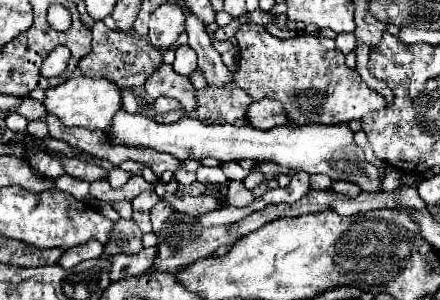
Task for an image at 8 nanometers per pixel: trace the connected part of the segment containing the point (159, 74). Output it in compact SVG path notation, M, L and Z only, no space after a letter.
M162 63L148 79L146 79L146 93L150 99L158 97L172 97L182 103L186 109L186 115L190 115L196 109L196 97L194 97L194 85L188 77L178 75L172 65Z

